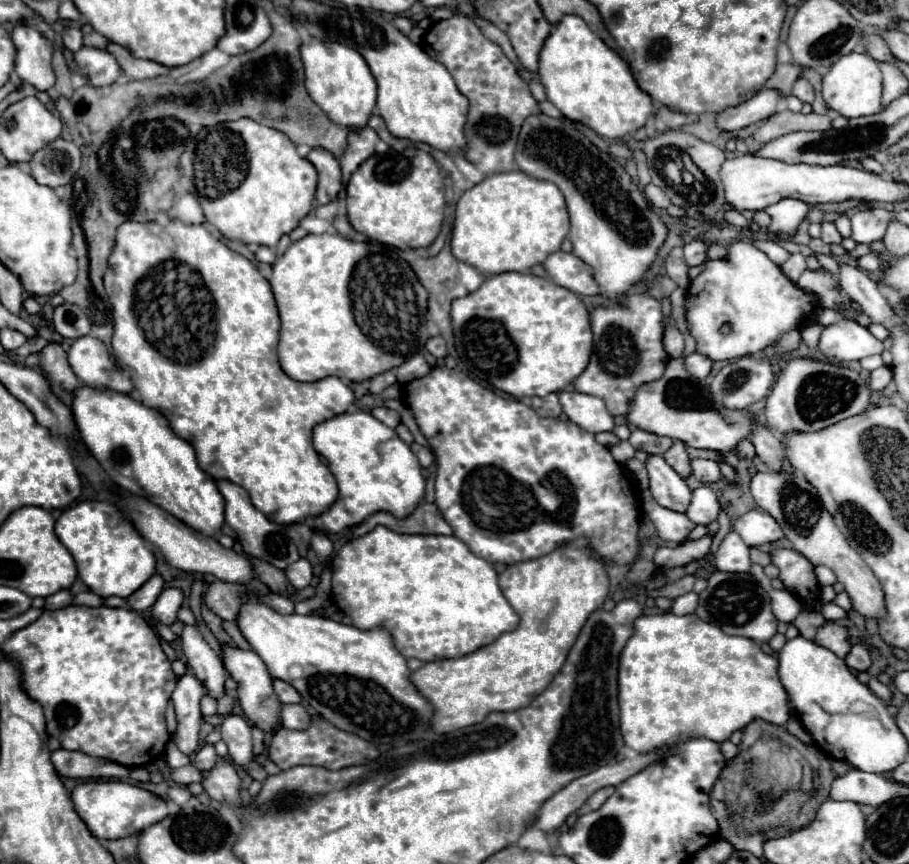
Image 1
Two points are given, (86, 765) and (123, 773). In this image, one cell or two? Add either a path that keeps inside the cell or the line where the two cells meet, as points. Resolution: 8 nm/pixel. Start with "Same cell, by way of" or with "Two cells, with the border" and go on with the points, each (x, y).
Same cell, by way of (105, 769)

